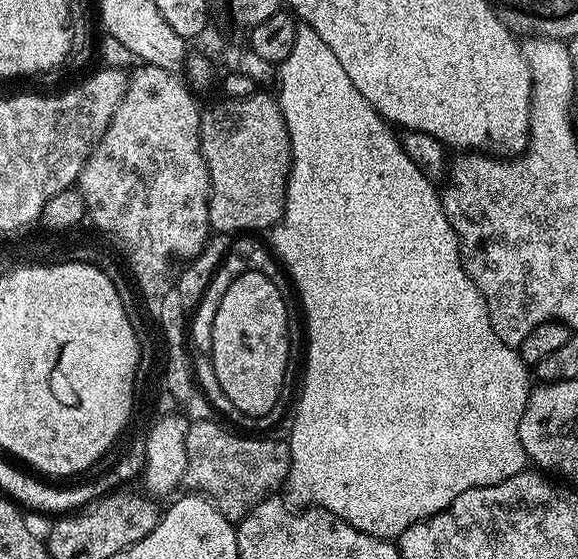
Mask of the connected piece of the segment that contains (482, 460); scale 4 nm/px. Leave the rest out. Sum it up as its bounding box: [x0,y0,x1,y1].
[271,25,531,540]

